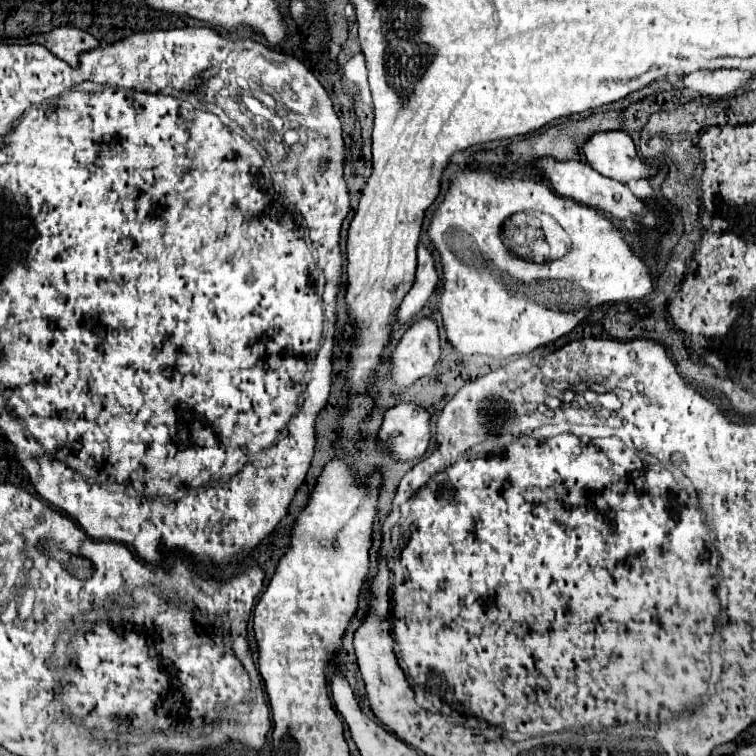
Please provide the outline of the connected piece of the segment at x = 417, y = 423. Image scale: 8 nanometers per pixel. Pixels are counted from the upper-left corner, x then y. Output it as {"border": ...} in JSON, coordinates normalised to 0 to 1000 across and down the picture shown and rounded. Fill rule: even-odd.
{"border":[[[550,532],[524,534],[508,550],[508,561],[503,566],[503,582],[511,585],[511,595],[516,595],[526,608],[556,606],[569,585],[569,545]]]}

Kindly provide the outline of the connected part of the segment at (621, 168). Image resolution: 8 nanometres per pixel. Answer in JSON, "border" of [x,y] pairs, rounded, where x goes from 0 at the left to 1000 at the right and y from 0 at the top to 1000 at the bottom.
{"border":[[[804,172],[780,180],[772,188],[772,204],[786,225],[820,241],[868,230],[868,222],[854,220],[844,209],[839,188],[825,172]]]}

